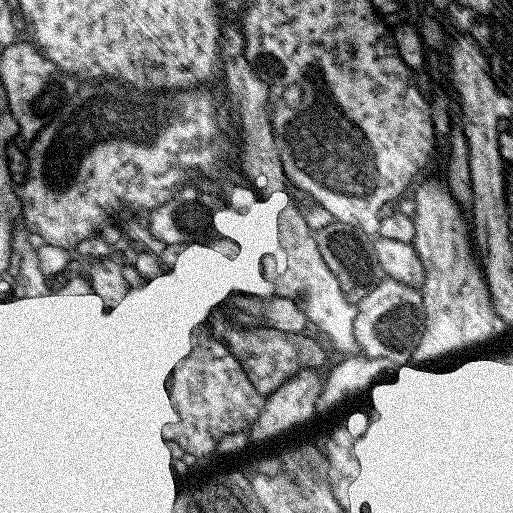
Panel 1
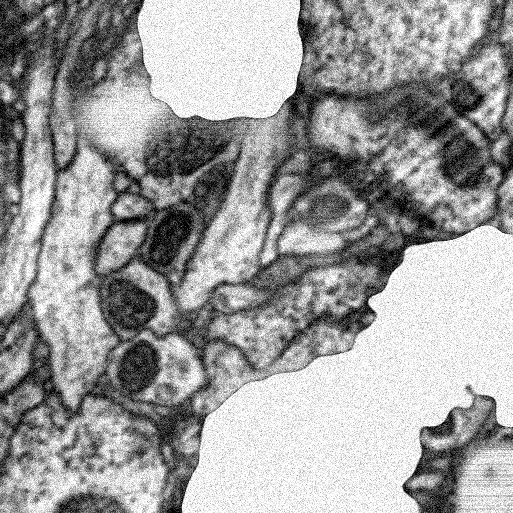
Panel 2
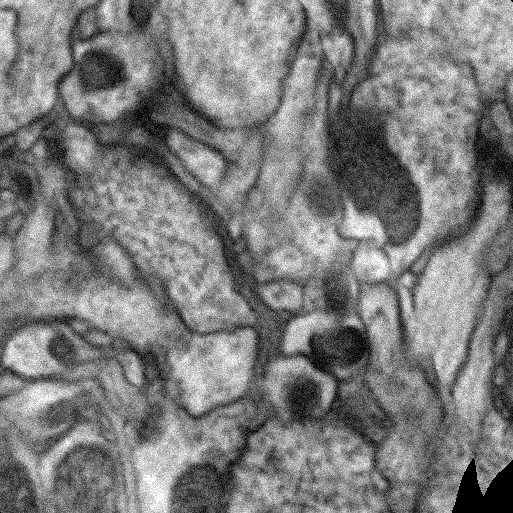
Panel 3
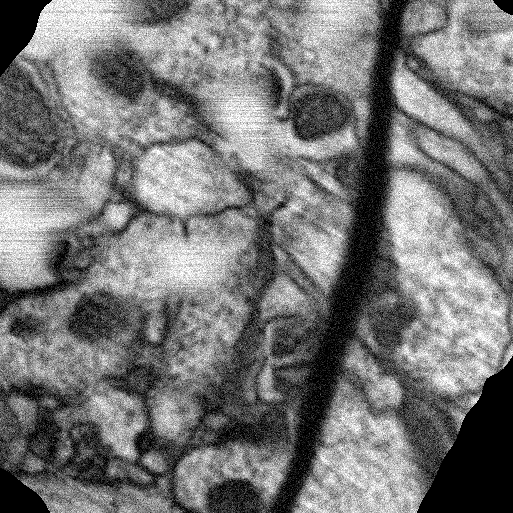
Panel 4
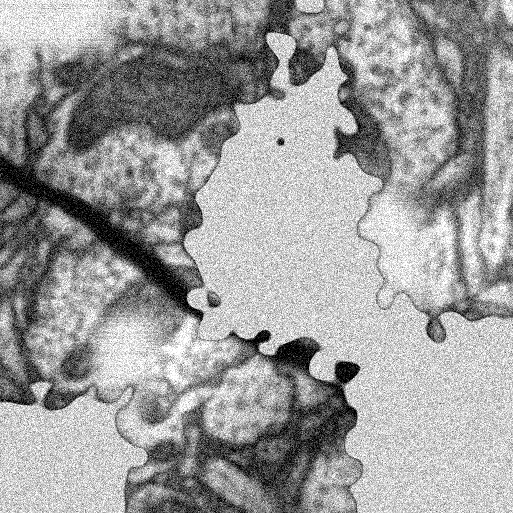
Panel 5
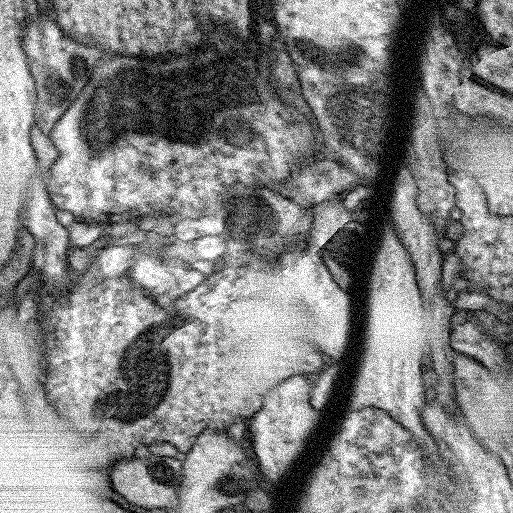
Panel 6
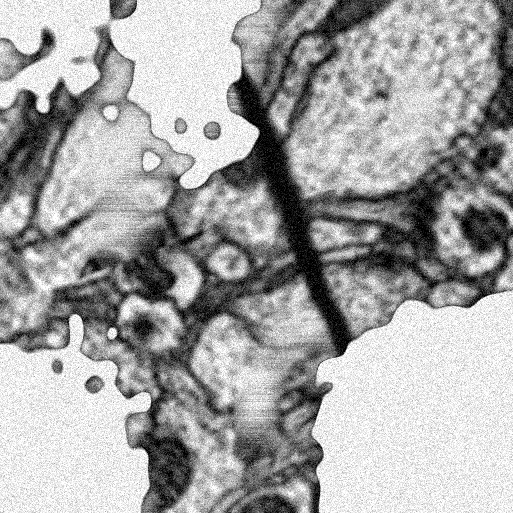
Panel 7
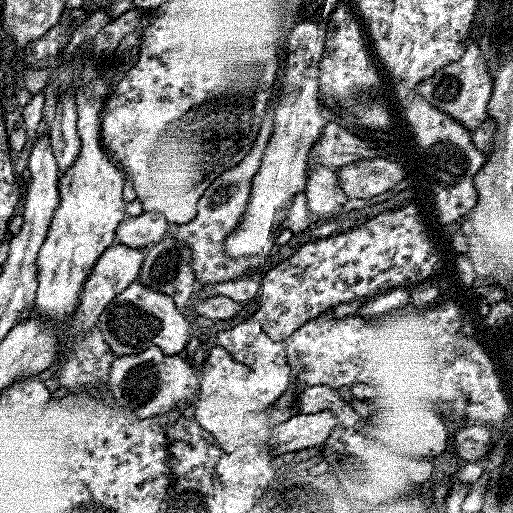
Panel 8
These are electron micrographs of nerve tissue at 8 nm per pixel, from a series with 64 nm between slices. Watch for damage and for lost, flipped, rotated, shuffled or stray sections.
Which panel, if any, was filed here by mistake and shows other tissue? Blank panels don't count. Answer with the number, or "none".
none

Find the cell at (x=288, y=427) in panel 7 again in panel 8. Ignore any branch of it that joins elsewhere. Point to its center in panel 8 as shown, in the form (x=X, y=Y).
(x=319, y=398)

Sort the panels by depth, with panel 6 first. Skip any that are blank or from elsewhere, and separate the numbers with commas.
6, 5, 1, 2, 4, 8, 3, 7

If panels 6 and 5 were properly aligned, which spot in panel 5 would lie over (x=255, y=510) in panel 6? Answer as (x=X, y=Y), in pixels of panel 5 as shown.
(x=187, y=476)

